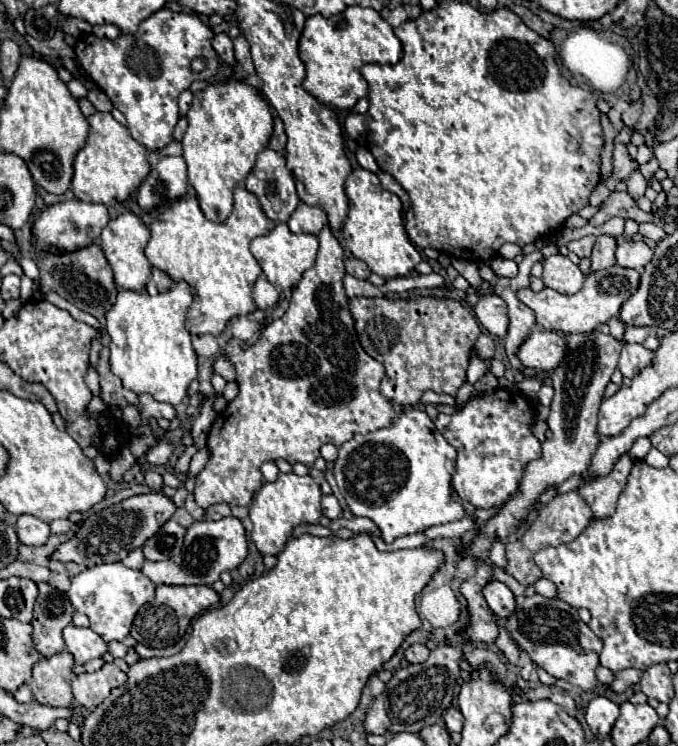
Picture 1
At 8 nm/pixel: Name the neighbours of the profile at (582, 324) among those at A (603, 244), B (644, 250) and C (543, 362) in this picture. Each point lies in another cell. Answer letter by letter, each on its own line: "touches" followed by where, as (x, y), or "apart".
A: touches (603, 268)
B: touches (628, 267)
C: touches (548, 329)

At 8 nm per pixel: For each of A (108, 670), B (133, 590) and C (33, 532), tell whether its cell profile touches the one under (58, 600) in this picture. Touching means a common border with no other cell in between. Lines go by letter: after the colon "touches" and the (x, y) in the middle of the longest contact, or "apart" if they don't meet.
A: apart
B: touches (70, 601)
C: apart

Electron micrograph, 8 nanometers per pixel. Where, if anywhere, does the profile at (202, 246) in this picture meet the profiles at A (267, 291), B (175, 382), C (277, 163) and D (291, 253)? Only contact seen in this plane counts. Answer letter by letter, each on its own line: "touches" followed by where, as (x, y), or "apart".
A: touches (251, 294)
B: touches (190, 305)
C: touches (259, 203)
D: touches (253, 254)

